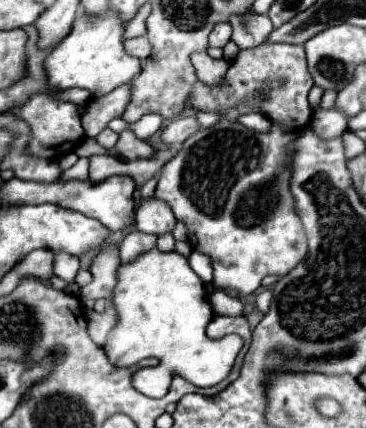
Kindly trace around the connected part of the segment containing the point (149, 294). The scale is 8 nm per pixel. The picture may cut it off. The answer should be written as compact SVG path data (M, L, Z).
M153 248L121 264L117 268L113 306L117 324L109 332L103 348L115 366L131 366L153 356L159 358L167 374L179 374L193 386L215 386L229 374L243 344L241 336L235 334L219 340L207 338L205 328L213 318L209 294L203 282L201 298L201 278L179 252L161 252Z

